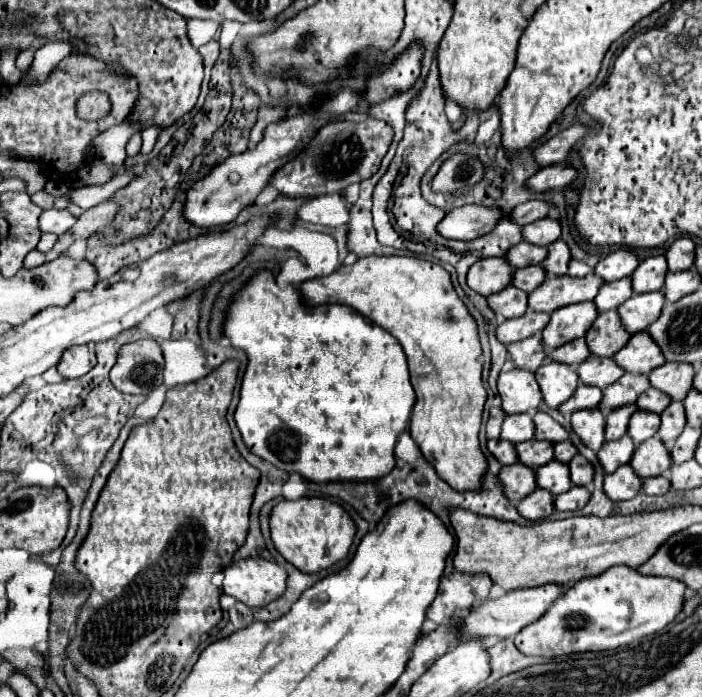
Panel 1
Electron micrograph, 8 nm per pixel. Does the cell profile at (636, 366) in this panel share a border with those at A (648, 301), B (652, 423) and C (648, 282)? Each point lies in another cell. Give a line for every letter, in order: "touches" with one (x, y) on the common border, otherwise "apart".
A: touches (638, 331)
B: apart
C: apart

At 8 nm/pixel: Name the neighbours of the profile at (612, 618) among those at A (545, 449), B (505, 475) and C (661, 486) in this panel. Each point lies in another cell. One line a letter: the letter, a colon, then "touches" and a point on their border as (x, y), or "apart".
A: apart
B: apart
C: apart

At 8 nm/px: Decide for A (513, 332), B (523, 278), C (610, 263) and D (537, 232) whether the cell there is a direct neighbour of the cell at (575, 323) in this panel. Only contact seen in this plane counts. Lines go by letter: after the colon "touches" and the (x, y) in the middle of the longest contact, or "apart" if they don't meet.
A: touches (547, 324)
B: apart
C: apart
D: apart

